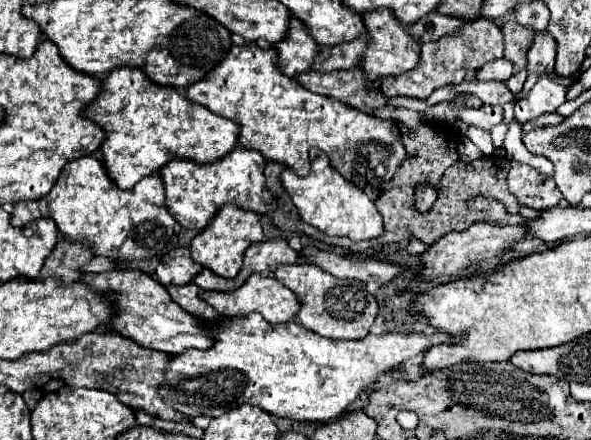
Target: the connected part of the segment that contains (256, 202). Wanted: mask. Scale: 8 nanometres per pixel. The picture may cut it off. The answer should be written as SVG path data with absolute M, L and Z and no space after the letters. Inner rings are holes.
M237 146L233 152L229 152L229 156L211 164L173 158L161 168L169 212L183 228L191 230L203 230L227 202L257 214L273 214L277 210L277 196L265 186L265 164L267 160L263 158L263 154L257 154L257 150L243 146Z

